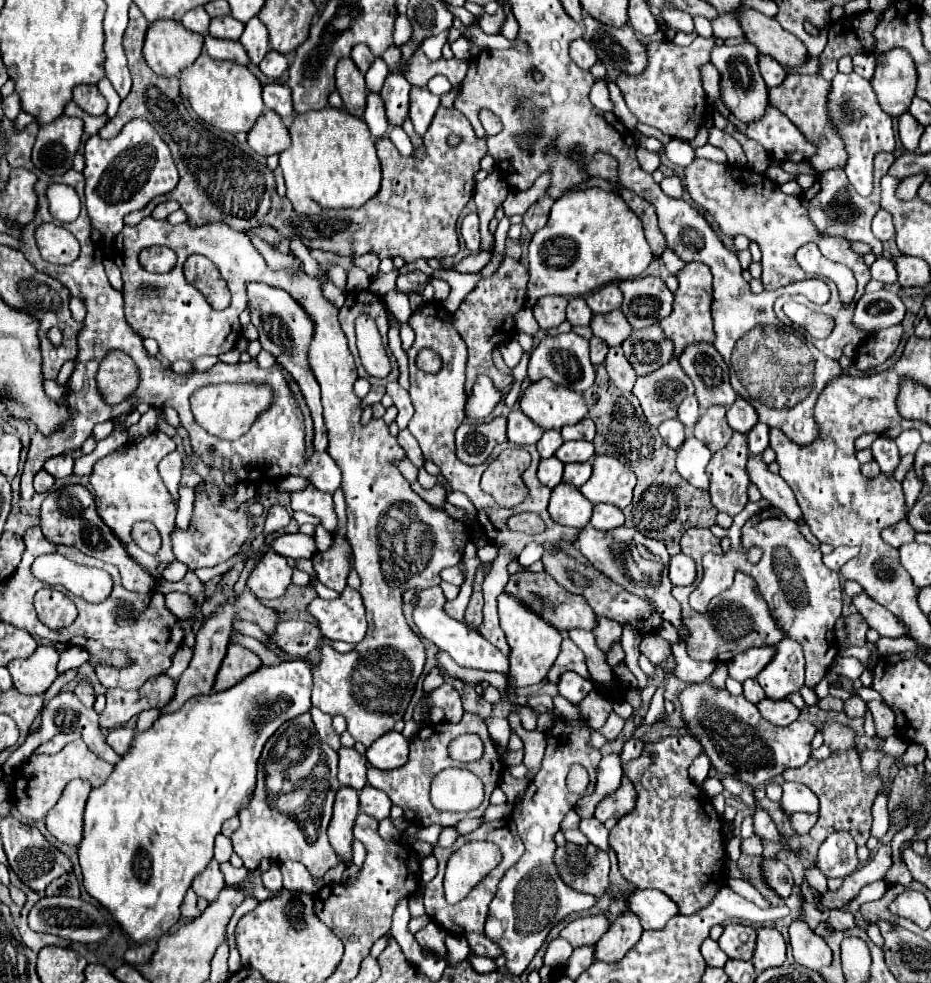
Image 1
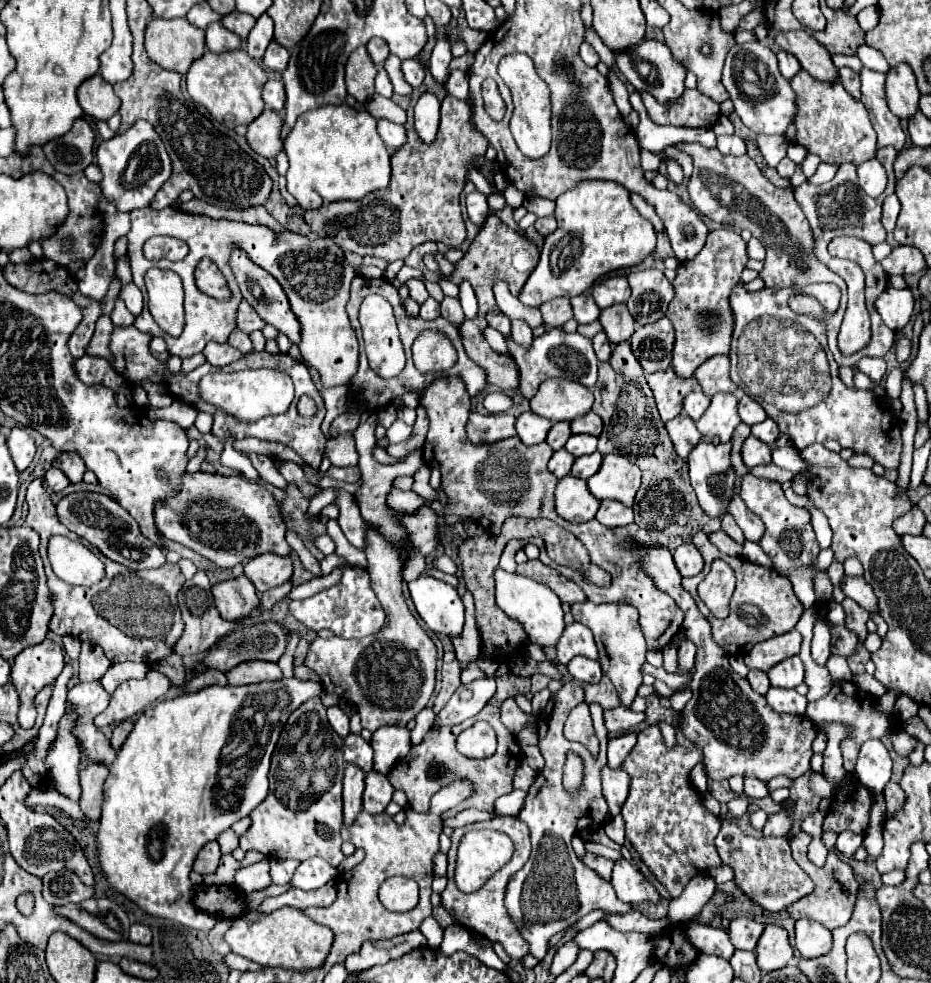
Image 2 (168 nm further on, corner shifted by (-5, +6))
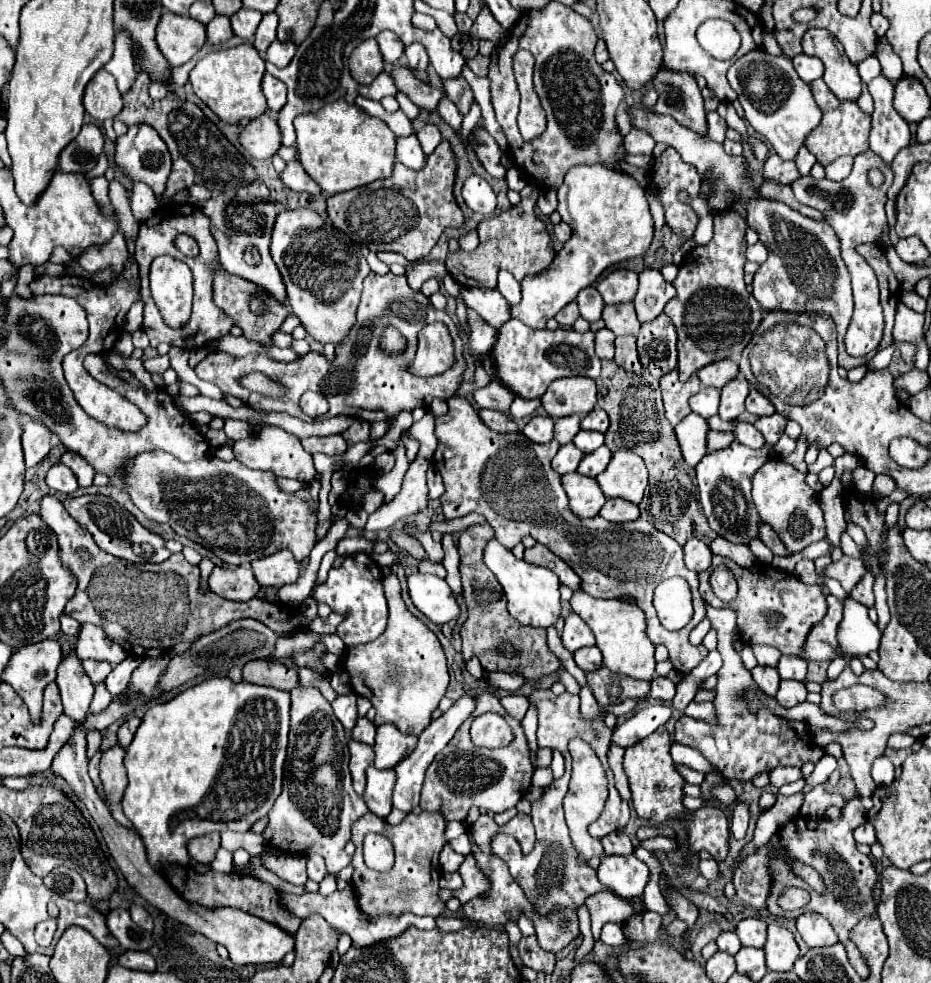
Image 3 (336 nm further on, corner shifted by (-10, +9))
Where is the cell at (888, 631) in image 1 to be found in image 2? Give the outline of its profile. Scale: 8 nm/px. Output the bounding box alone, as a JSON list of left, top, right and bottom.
[842,575,880,611]

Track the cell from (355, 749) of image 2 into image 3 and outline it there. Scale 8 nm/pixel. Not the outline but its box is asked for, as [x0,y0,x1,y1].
[351,718,375,746]

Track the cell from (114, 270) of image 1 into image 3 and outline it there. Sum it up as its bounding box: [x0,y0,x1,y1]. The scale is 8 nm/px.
[125,300,145,332]

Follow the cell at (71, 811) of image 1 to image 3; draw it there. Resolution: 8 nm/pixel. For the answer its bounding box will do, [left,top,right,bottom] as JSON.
[99,746,127,804]

